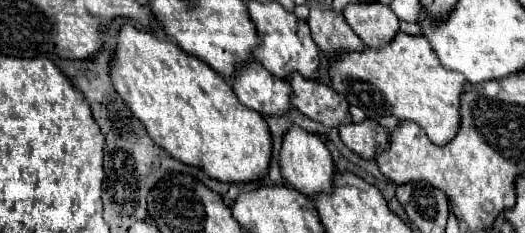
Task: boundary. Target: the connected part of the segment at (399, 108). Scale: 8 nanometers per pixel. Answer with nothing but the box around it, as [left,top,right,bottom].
[329,32,467,146]

